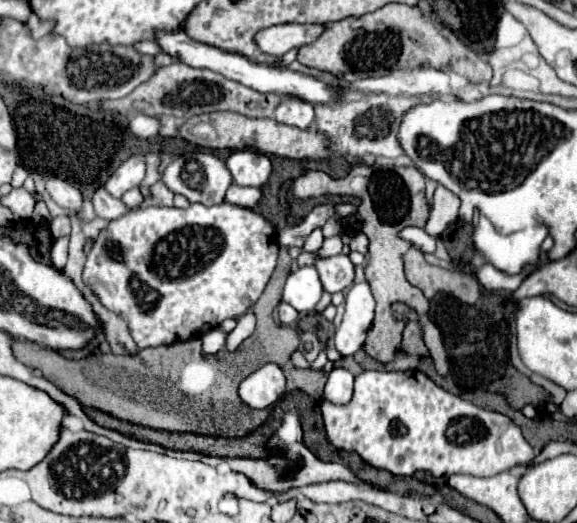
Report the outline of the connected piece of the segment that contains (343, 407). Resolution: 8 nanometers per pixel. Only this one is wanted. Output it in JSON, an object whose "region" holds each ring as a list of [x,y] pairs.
{"region":[[[365,370],[359,376],[355,376],[353,398],[347,404],[331,404],[323,400],[321,412],[327,438],[337,450],[357,452],[367,464],[383,468],[395,476],[411,476],[417,470],[431,472],[435,478],[443,474],[495,476],[517,464],[527,464],[535,458],[535,450],[525,440],[521,428],[509,416],[479,408],[473,402],[443,390],[419,370],[405,370],[405,372]]]}

